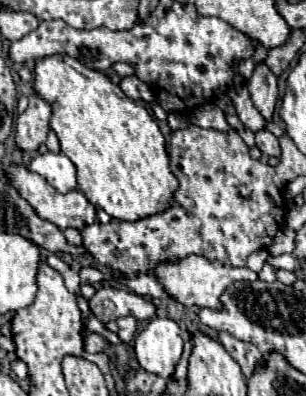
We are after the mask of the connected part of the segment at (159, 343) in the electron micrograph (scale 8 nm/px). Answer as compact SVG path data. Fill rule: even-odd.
M154 317L136 333L134 353L144 371L170 379L180 361L182 343L182 331L172 319Z

